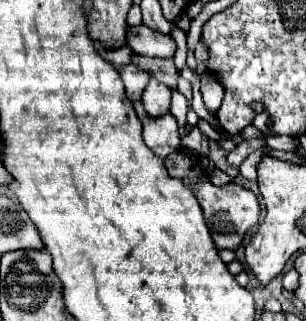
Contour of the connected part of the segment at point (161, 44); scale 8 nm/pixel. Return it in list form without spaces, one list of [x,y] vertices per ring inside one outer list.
[[[145,25],[127,29],[127,45],[135,53],[147,55],[147,57],[173,57],[177,47],[169,35],[161,35]]]

